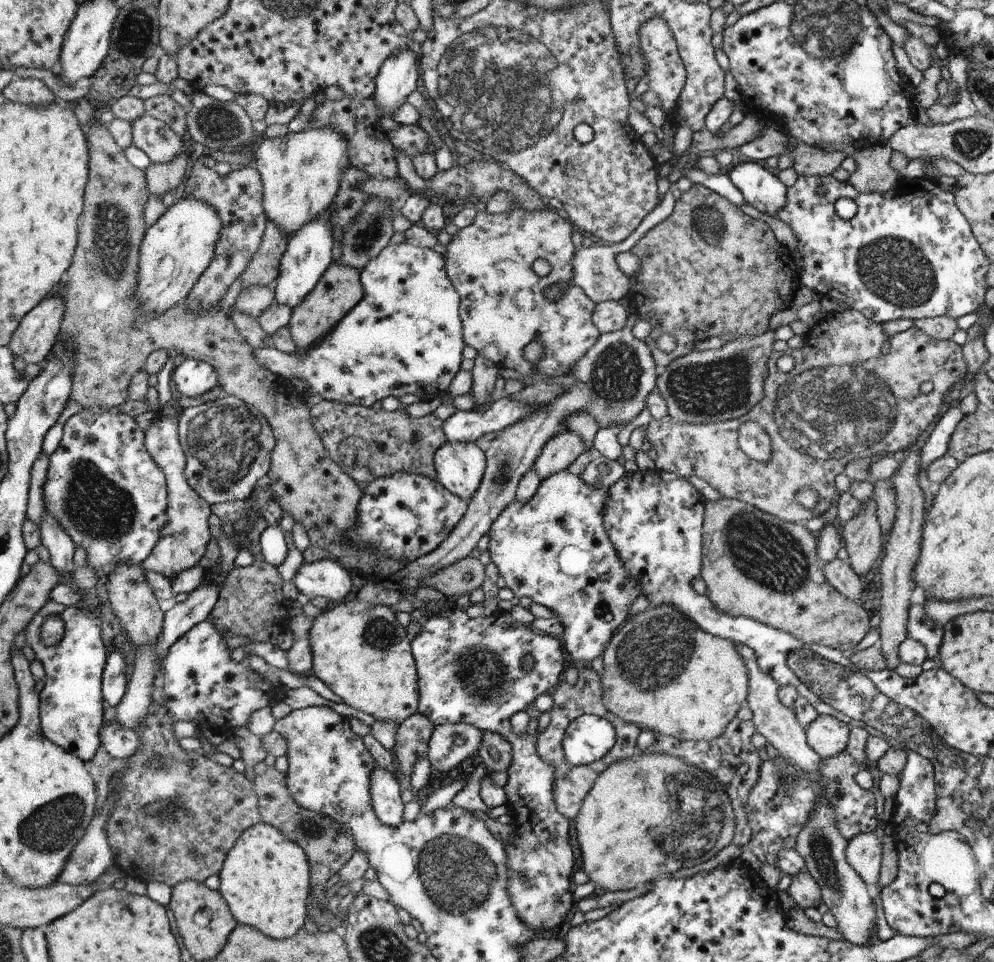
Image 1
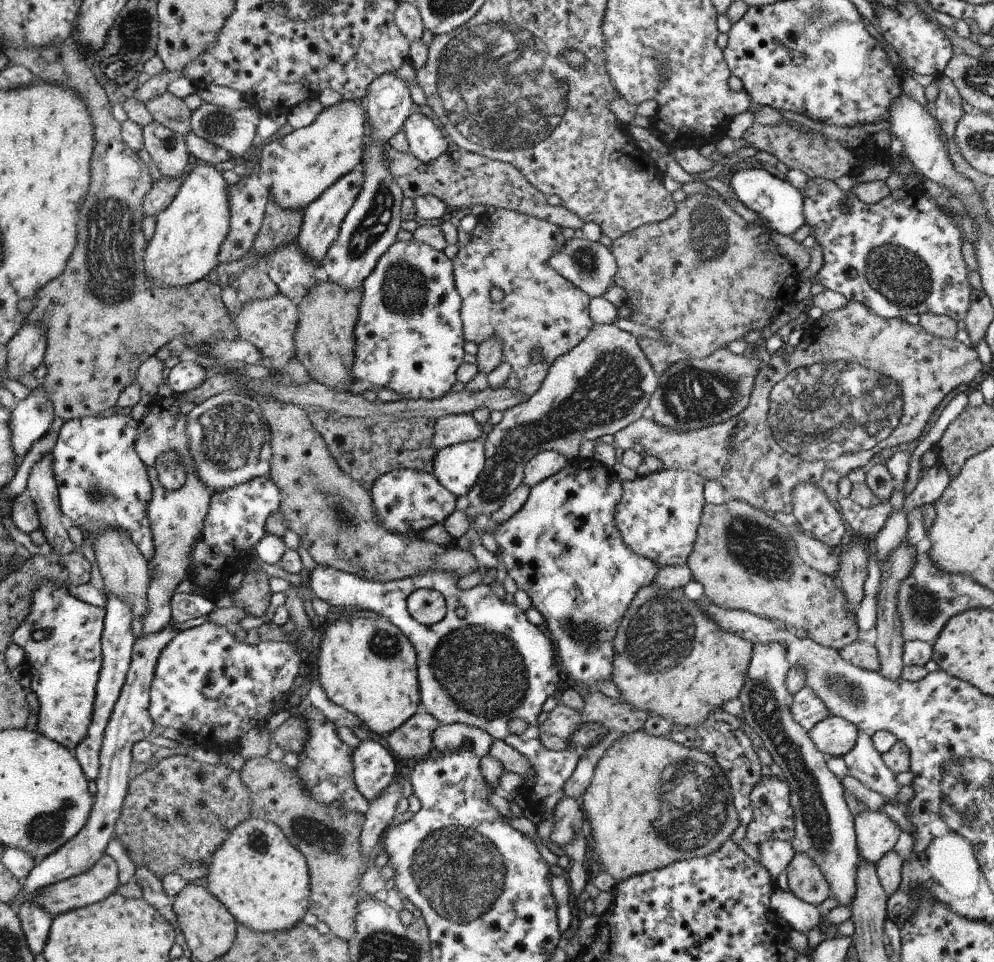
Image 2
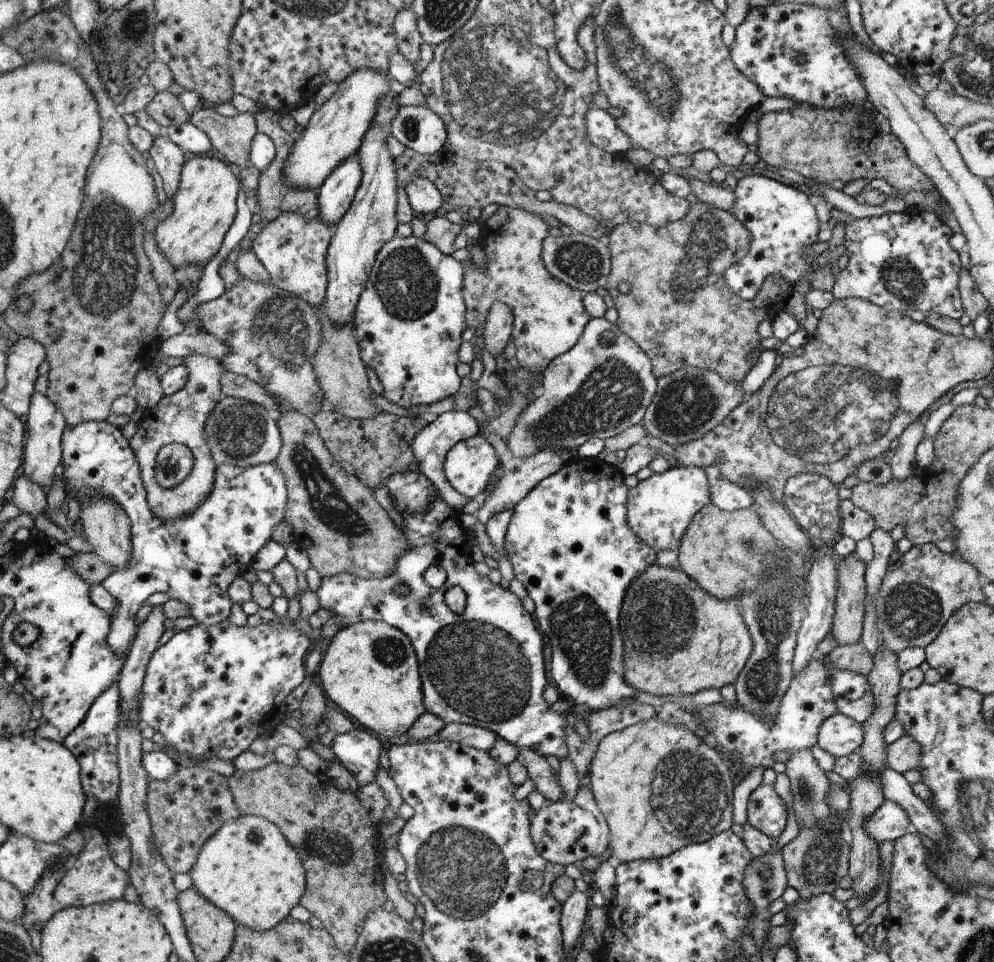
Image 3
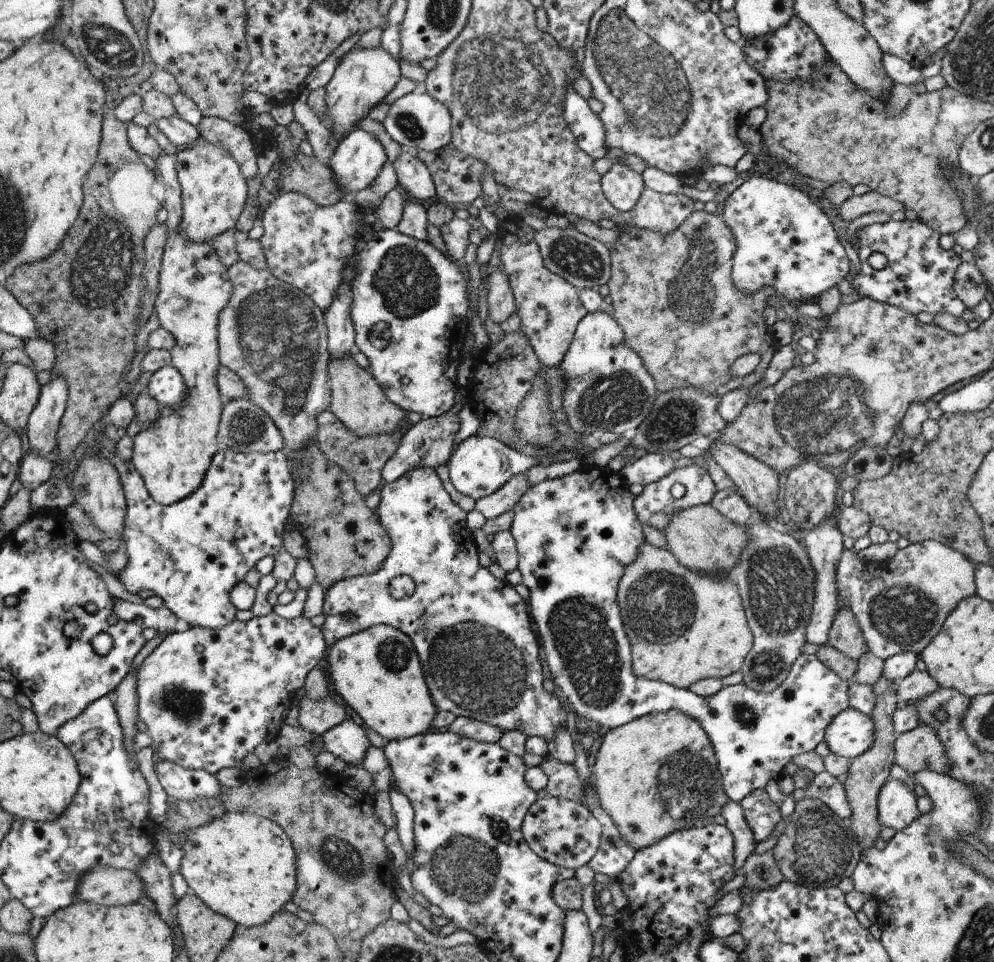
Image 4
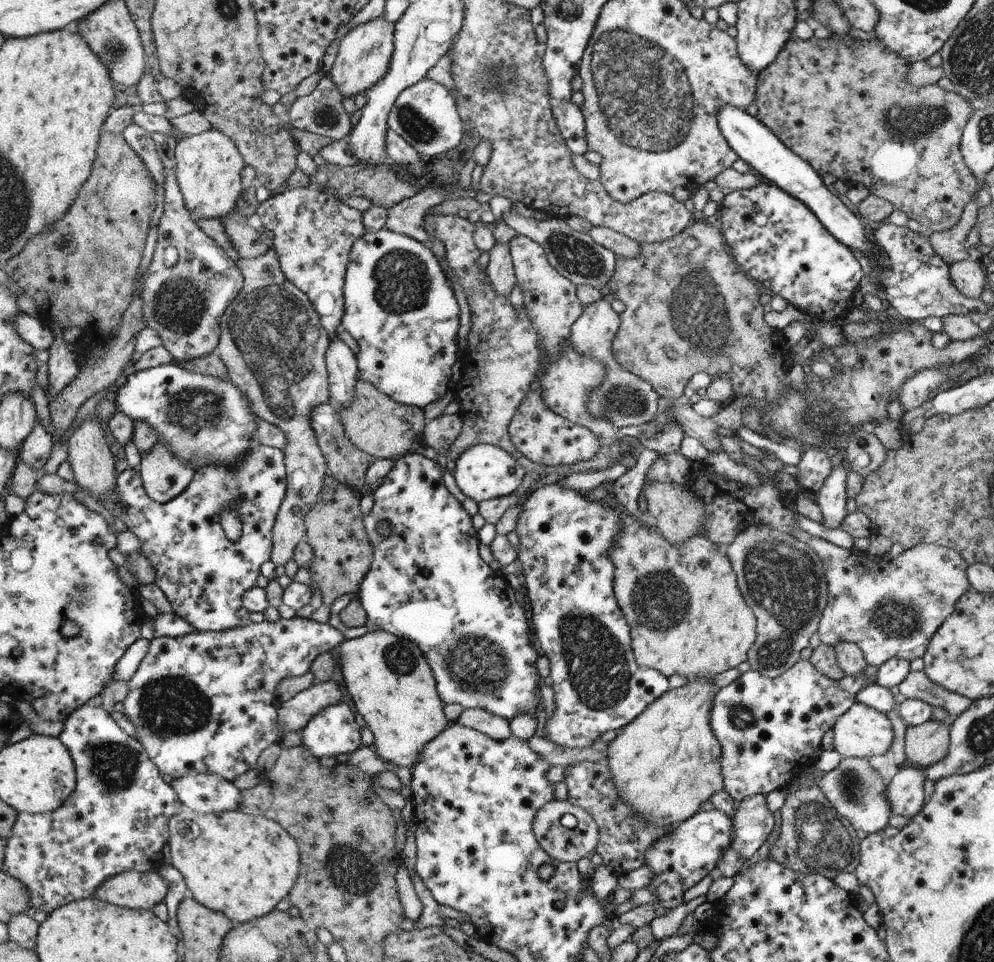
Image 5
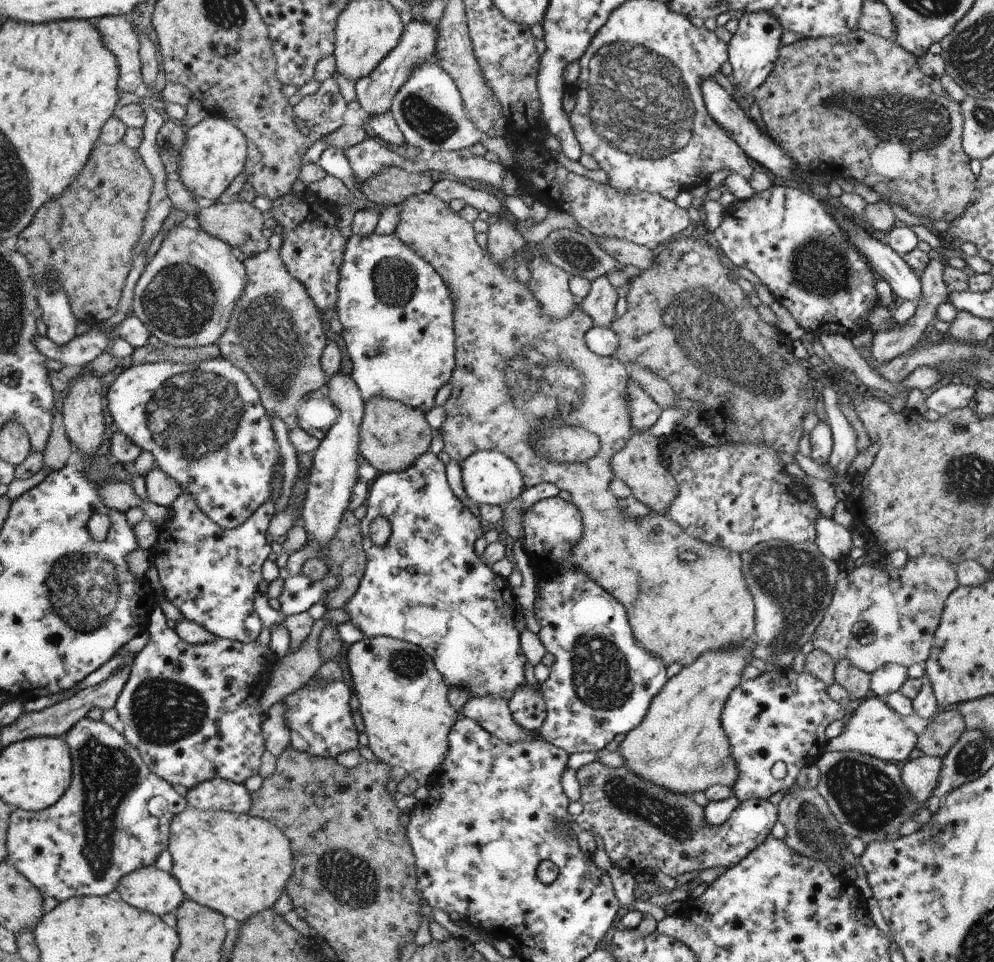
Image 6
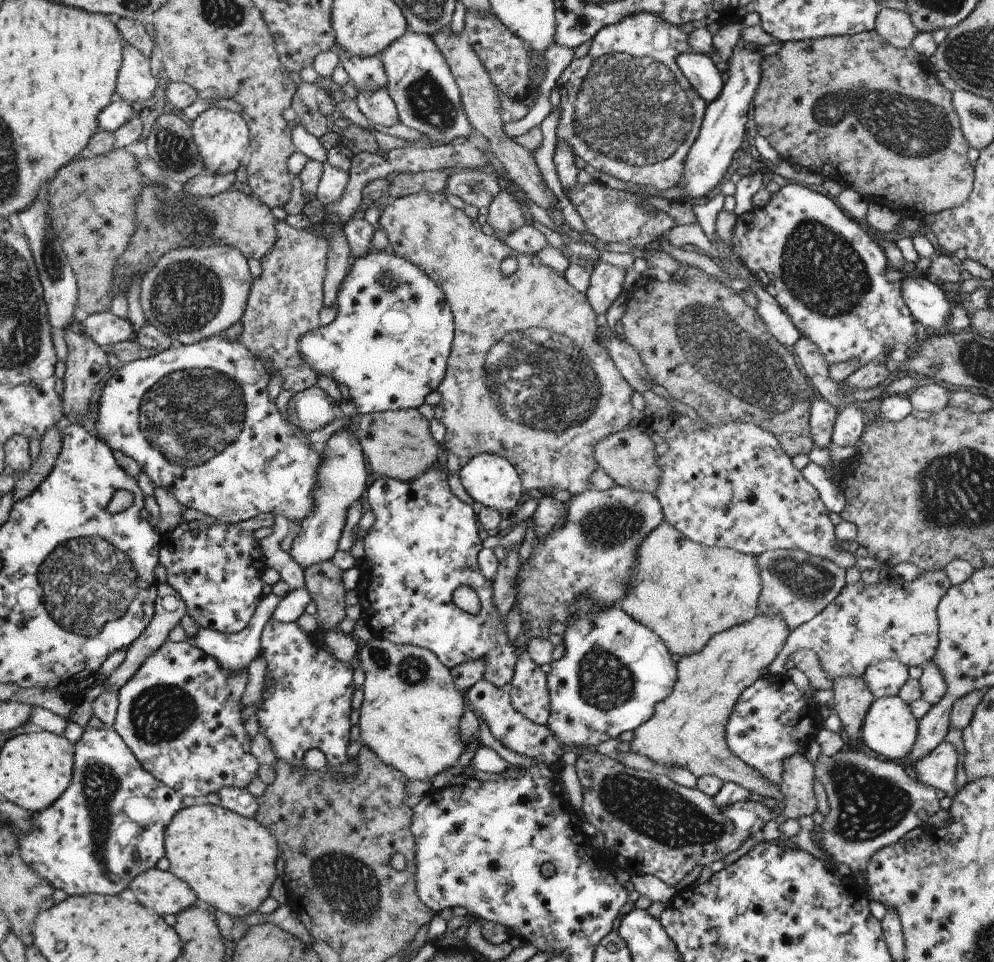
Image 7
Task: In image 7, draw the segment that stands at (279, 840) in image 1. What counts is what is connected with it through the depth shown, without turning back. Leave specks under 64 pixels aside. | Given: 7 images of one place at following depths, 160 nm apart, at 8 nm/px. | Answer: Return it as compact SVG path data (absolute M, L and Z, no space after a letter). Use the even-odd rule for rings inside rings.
M198 801L195 806L183 808L174 816L167 831L167 856L170 861L169 872L189 884L198 902L211 910L226 912L233 918L242 919L246 914L258 910L258 906L268 898L270 886L278 878L276 860L278 860L279 844L276 837L260 826L255 818L244 817L239 813L223 807L211 806Z

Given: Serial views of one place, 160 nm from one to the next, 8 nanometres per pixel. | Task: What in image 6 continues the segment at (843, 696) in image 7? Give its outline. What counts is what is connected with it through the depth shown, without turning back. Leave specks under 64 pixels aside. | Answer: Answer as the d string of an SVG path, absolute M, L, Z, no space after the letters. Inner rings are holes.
M840 659L835 663L835 682L848 692L848 700L858 700L870 694L870 674L860 670L851 660Z

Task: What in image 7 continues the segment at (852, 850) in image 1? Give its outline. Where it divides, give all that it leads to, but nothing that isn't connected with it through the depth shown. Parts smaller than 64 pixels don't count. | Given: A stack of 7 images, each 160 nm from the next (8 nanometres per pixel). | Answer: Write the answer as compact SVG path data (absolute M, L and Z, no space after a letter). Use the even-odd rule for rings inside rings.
M942 741L923 760L910 764L910 774L925 784L942 789L953 799L958 789L956 782L956 768L958 768L958 754L948 742Z

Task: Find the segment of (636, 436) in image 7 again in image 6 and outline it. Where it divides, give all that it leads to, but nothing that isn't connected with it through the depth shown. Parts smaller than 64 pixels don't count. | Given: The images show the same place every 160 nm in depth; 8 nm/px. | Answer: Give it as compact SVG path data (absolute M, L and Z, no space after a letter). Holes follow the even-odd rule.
M637 432L629 438L626 446L612 457L611 467L614 476L630 487L634 498L643 501L654 514L667 516L666 510L671 508L671 504L679 496L679 484L676 476L660 460L661 457L660 438Z

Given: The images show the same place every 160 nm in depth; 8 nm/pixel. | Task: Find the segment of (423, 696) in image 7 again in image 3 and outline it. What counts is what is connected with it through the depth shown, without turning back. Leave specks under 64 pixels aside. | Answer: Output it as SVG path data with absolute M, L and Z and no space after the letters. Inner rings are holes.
M363 620L342 627L324 646L315 678L336 708L348 714L363 728L387 740L392 736L406 734L414 721L426 712L418 661L417 654L414 654L414 644L407 633L384 621Z

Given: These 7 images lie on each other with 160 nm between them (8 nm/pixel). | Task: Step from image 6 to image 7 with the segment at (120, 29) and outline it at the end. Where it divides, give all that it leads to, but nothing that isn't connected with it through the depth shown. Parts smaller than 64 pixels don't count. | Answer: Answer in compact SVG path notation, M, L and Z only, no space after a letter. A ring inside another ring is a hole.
M124 43L123 64L117 88L122 100L138 106L152 97L156 88L158 78L150 73L150 60L134 45Z

